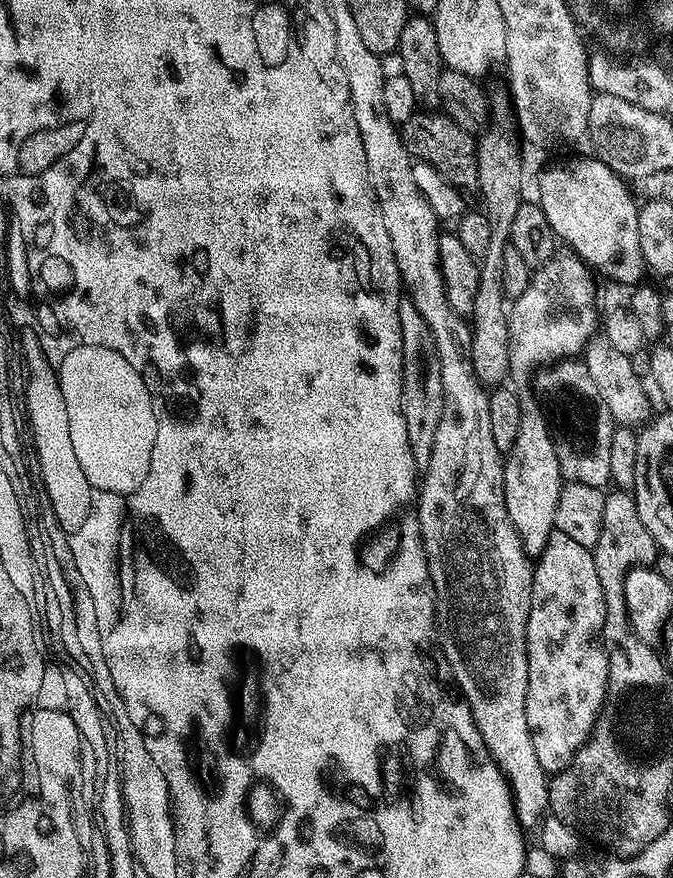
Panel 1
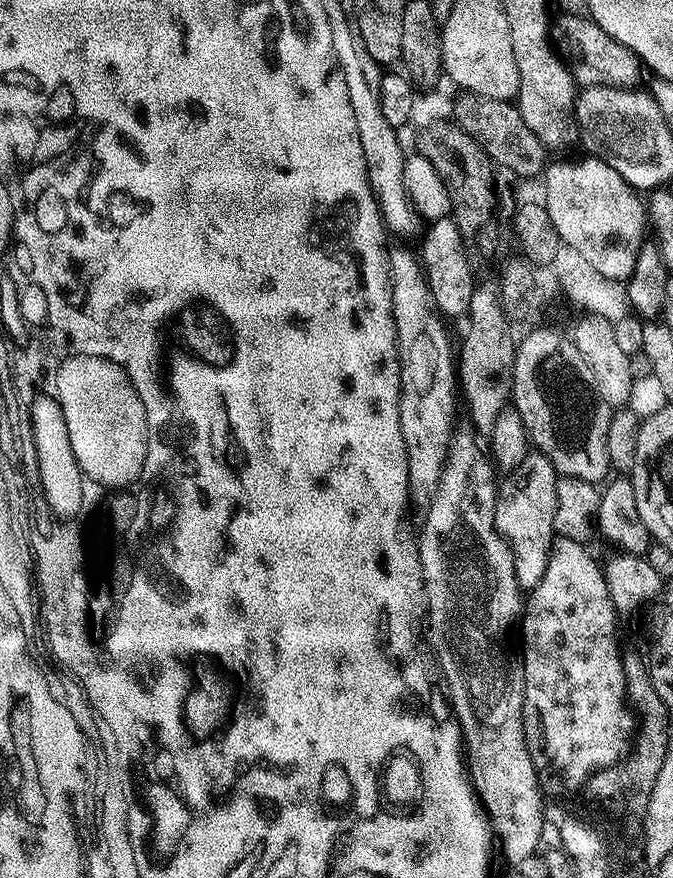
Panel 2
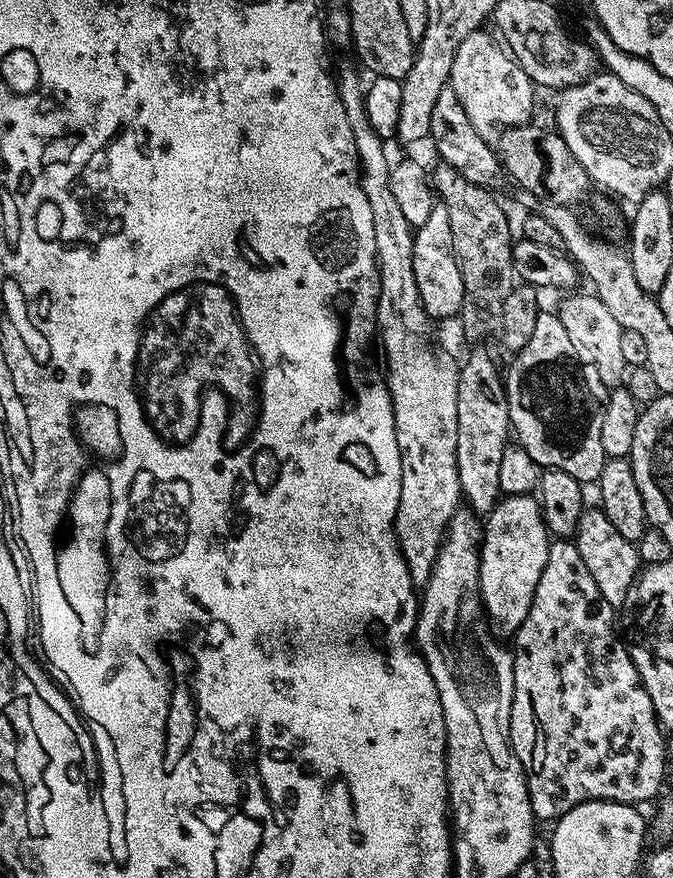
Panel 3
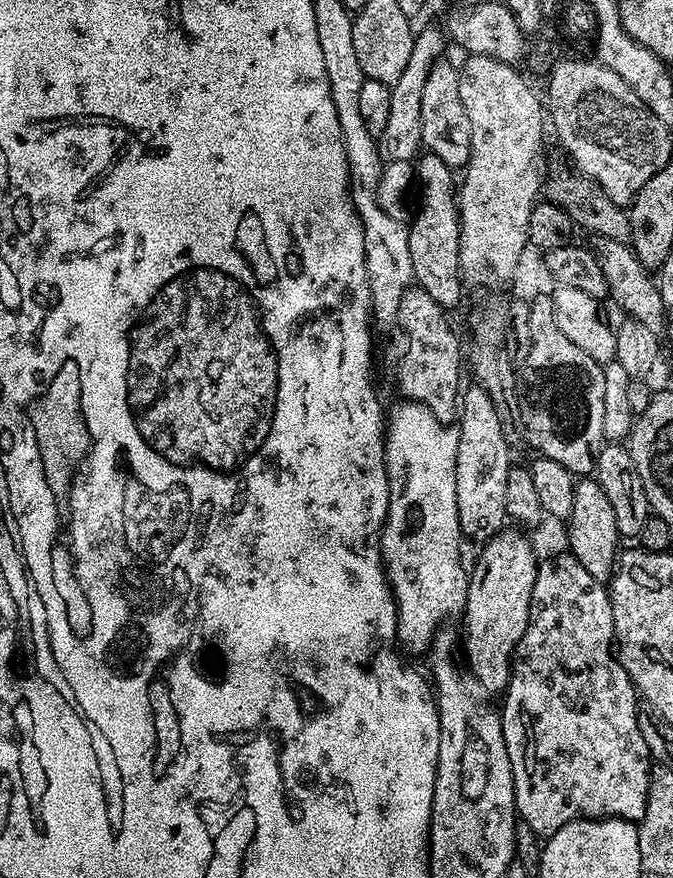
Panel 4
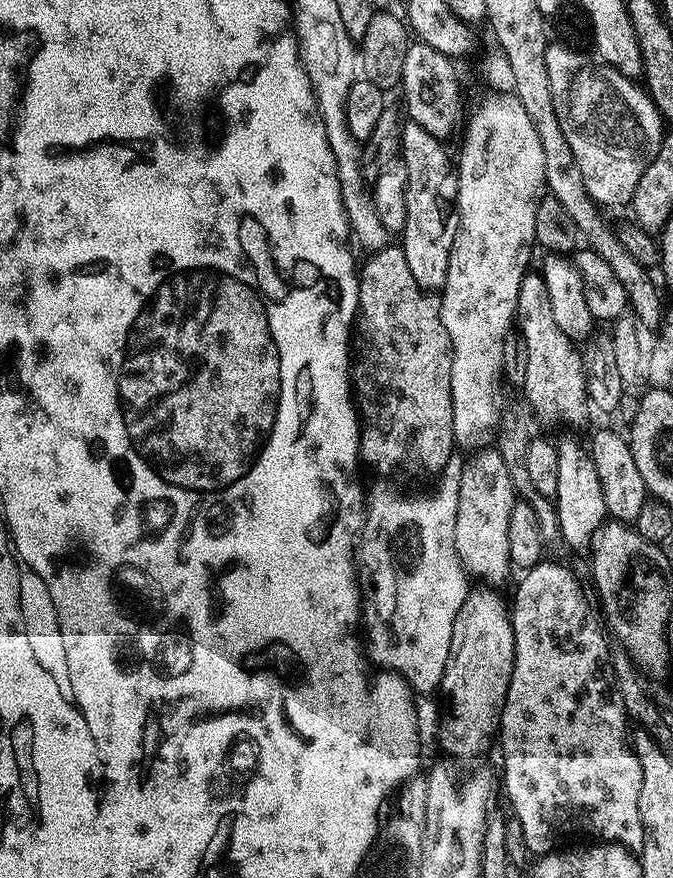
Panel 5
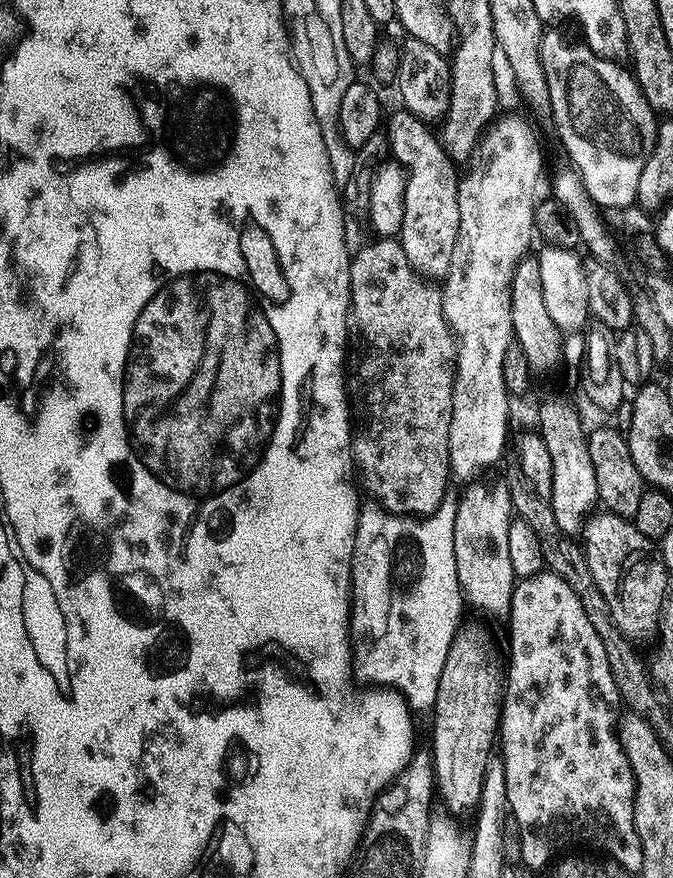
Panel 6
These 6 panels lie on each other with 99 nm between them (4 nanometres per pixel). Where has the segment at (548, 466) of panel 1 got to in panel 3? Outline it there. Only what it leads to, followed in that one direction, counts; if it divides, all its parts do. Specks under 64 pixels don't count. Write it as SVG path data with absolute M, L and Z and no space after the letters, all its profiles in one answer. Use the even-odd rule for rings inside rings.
M535 495L504 496L487 513L480 541L480 600L493 629L515 634L526 622L538 578L546 570L549 543L550 533Z

